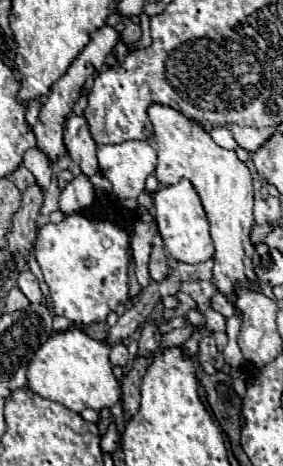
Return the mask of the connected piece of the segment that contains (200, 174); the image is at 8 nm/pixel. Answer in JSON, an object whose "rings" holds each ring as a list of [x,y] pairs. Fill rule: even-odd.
{"rings":[[[151,105],[149,121],[153,123],[153,139],[157,145],[157,167],[155,177],[161,185],[177,185],[181,179],[189,179],[195,191],[201,197],[207,219],[211,223],[211,239],[215,247],[213,255],[213,285],[219,293],[227,297],[229,303],[235,305],[237,285],[253,287],[257,283],[257,275],[253,271],[251,257],[255,253],[255,245],[251,241],[251,231],[255,227],[253,217],[253,185],[251,173],[245,163],[241,163],[235,151],[227,151],[219,147],[207,131],[203,131],[195,121],[185,119],[171,107]]]}

